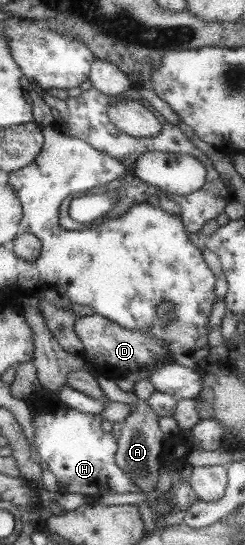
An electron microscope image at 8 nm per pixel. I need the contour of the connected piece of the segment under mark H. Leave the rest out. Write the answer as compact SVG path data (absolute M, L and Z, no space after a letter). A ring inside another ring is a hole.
M33 395L25 399L26 405L31 412L31 425L34 428L34 448L41 463L47 465L48 470L55 475L56 483L60 491L66 493L81 493L81 495L103 495L103 493L135 492L136 487L127 479L127 476L117 468L115 464L115 450L117 444L113 440L111 430L106 423L102 423L100 414L79 413L66 405L53 407L41 407L35 409L35 403L39 403L41 397Z

